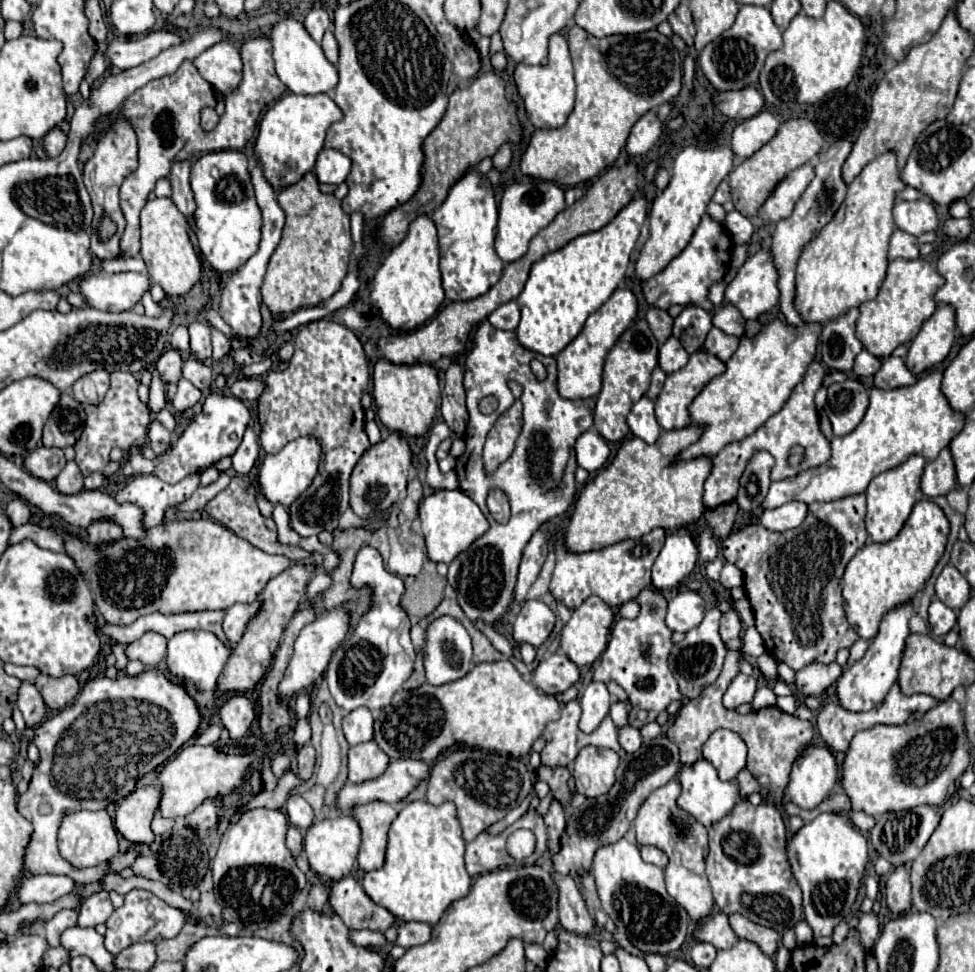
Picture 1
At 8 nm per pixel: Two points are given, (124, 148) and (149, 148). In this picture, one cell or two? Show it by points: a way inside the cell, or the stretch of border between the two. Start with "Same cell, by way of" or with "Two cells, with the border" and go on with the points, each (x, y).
Two cells, with the border (119, 111), (122, 111), (124, 116), (132, 121), (138, 135), (139, 148), (138, 167), (134, 173), (131, 173), (123, 181), (119, 189), (120, 203)

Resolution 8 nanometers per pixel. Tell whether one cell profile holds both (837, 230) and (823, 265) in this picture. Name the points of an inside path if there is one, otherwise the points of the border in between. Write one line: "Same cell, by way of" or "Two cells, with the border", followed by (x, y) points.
Same cell, by way of (820, 264)

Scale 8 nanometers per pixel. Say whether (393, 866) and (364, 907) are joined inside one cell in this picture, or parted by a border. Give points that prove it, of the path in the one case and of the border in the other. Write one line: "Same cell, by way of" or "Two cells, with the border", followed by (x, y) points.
Two cells, with the border (360, 878), (366, 894), (378, 906), (389, 910), (398, 919), (398, 922)

